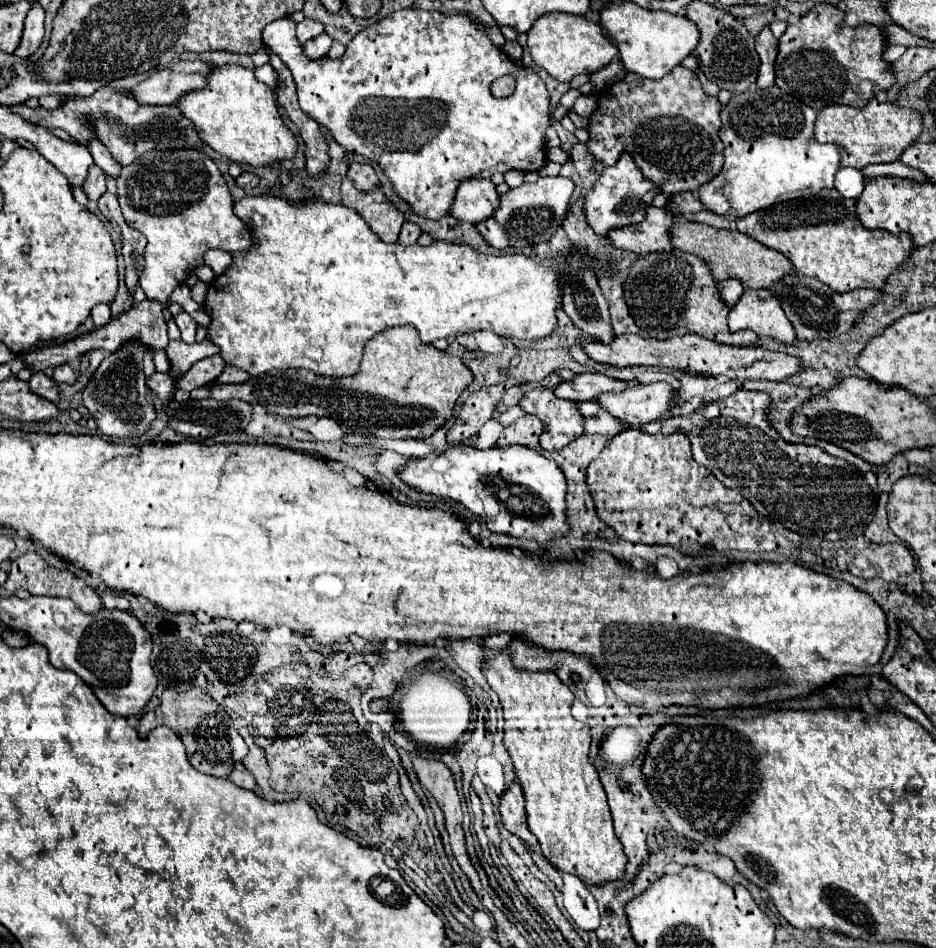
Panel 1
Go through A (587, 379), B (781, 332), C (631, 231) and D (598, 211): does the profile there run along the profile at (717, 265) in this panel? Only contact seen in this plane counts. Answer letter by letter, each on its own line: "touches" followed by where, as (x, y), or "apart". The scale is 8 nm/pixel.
A: apart
B: touches (756, 288)
C: touches (669, 233)
D: apart

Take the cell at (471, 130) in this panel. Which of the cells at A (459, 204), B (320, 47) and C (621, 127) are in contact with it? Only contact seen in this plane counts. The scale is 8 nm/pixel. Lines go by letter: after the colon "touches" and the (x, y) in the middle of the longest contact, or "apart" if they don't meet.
A: touches (455, 191)
B: touches (309, 55)
C: apart

